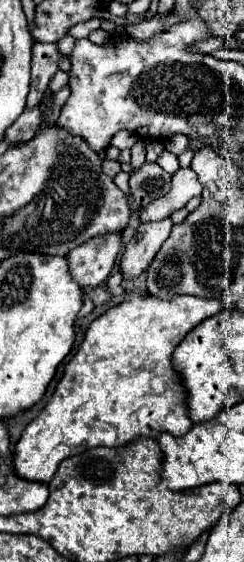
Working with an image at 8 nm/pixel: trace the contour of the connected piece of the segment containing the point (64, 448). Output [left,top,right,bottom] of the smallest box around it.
[16,295,228,483]

